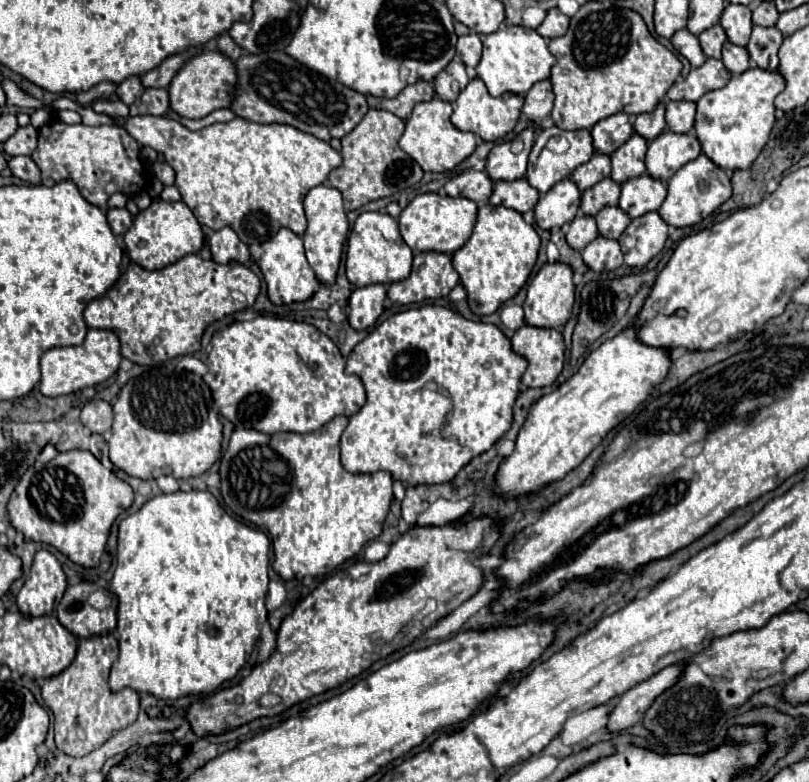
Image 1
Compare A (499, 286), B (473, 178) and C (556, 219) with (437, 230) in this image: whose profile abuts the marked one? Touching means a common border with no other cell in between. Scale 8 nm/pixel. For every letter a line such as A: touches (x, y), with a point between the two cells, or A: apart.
A: touches (471, 232)
B: touches (461, 196)
C: apart

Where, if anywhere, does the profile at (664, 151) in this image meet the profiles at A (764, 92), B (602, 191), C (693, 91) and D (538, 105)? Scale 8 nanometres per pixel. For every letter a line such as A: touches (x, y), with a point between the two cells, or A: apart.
A: touches (698, 140)
B: apart
C: apart
D: apart

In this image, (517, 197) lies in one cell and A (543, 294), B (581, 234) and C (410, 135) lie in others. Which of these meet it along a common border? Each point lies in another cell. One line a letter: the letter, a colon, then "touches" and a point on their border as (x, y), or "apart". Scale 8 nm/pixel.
A: apart
B: apart
C: apart

